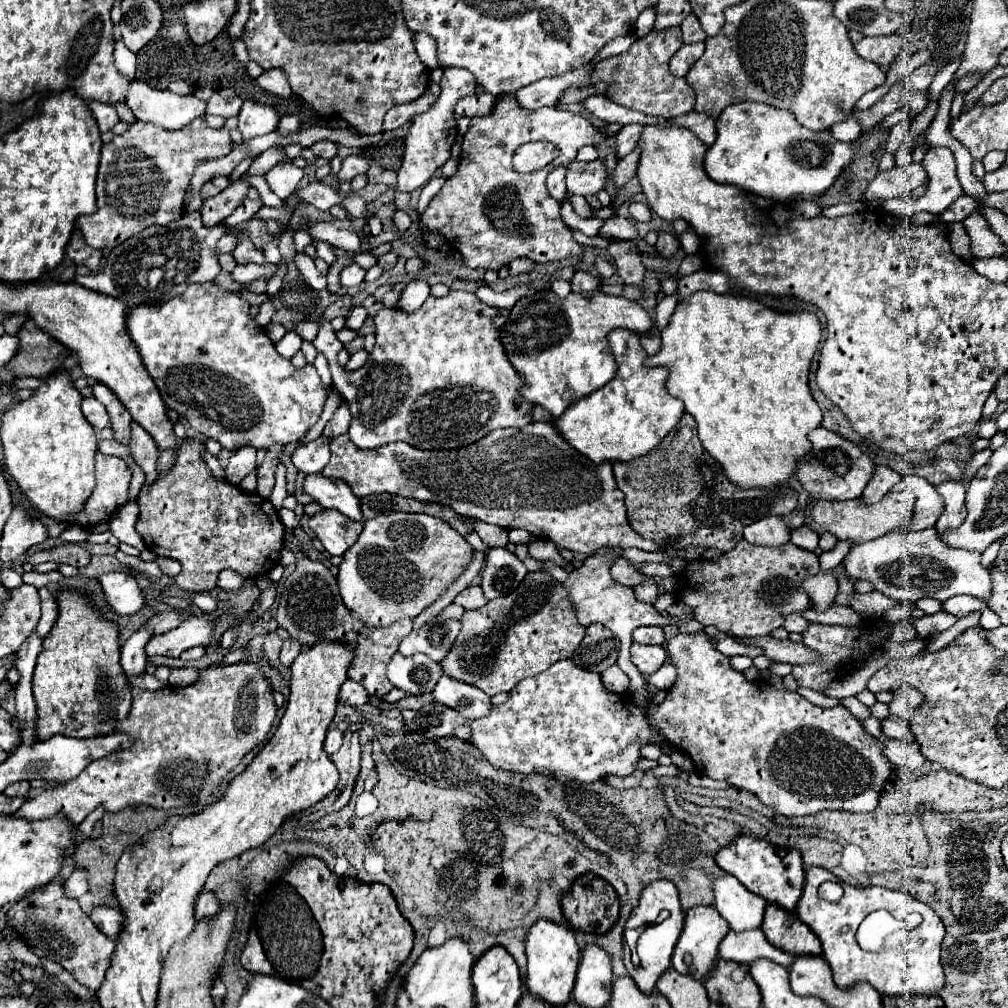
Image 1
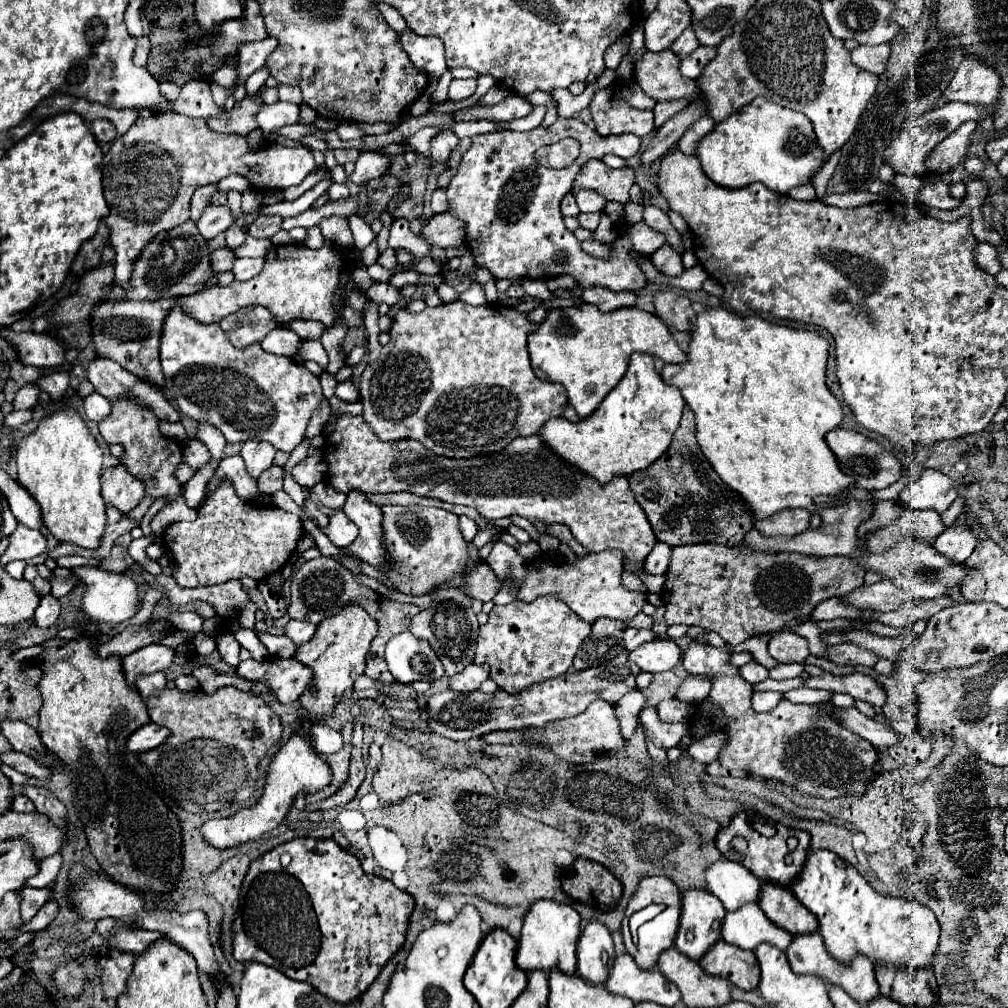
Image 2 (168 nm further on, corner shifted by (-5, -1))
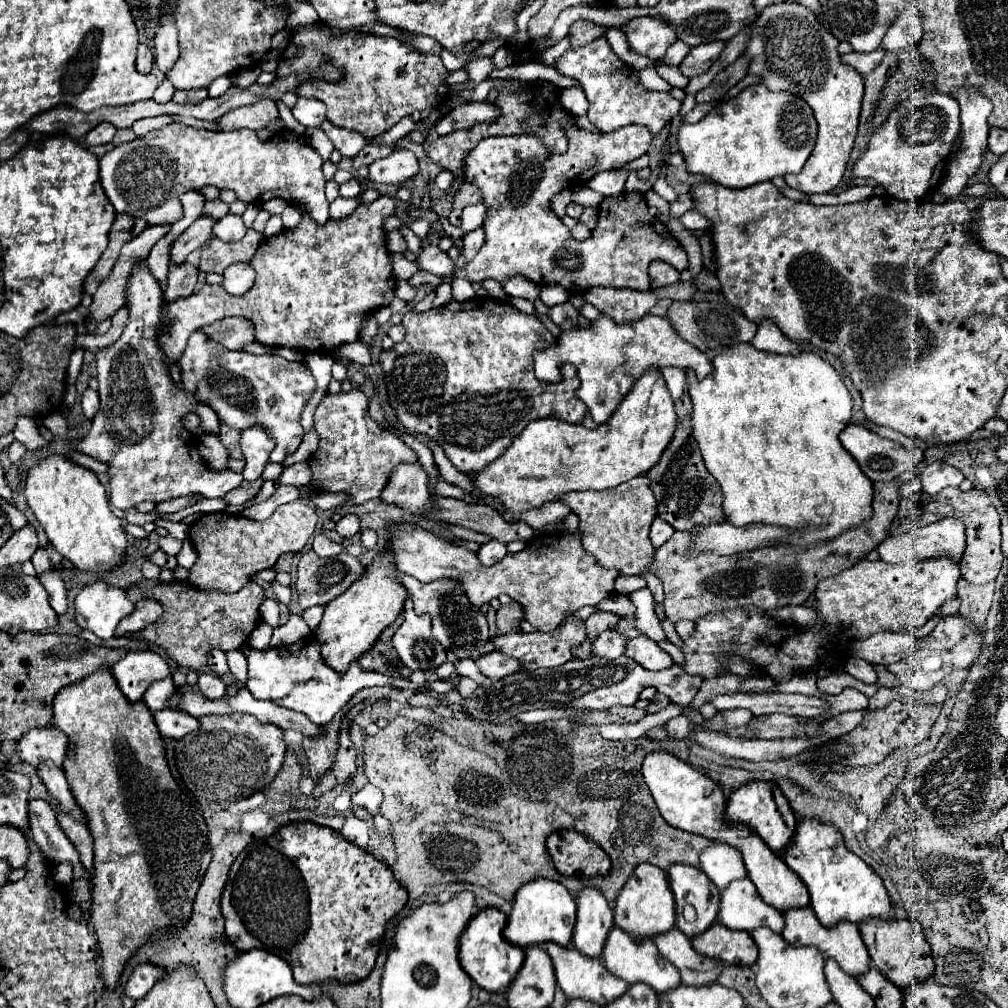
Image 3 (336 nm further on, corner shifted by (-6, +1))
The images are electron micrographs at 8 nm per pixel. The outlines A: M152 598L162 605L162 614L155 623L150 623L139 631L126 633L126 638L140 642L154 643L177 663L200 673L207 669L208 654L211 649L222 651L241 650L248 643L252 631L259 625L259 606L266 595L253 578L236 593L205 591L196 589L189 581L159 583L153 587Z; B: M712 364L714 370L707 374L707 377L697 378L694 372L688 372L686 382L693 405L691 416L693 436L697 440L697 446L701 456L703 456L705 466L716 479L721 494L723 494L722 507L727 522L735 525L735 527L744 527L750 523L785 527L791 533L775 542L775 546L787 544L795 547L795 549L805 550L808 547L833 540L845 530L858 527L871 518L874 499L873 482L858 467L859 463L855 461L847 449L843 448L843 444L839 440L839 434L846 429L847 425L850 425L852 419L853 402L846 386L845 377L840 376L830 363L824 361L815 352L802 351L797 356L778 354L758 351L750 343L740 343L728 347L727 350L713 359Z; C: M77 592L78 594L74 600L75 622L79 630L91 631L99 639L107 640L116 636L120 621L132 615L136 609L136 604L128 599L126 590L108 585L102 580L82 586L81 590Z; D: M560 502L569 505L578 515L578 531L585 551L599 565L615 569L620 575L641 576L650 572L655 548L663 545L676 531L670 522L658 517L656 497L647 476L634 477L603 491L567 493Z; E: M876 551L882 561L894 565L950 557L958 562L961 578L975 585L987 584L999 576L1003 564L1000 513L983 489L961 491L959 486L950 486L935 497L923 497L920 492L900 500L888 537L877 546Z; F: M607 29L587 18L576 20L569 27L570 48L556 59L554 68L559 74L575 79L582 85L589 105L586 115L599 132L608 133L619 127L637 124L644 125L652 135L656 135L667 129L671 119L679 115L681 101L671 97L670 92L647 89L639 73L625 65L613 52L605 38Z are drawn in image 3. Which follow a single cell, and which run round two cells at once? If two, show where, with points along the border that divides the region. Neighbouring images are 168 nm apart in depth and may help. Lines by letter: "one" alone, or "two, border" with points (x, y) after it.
A: one
B: one
C: one
D: two, border (657, 516), (652, 520), (649, 528), (649, 539), (654, 548)
E: two, border (888, 536), (946, 516), (955, 516), (964, 524), (965, 535), (965, 547), (959, 562)
F: two, border (604, 36), (600, 36), (582, 46), (570, 48)

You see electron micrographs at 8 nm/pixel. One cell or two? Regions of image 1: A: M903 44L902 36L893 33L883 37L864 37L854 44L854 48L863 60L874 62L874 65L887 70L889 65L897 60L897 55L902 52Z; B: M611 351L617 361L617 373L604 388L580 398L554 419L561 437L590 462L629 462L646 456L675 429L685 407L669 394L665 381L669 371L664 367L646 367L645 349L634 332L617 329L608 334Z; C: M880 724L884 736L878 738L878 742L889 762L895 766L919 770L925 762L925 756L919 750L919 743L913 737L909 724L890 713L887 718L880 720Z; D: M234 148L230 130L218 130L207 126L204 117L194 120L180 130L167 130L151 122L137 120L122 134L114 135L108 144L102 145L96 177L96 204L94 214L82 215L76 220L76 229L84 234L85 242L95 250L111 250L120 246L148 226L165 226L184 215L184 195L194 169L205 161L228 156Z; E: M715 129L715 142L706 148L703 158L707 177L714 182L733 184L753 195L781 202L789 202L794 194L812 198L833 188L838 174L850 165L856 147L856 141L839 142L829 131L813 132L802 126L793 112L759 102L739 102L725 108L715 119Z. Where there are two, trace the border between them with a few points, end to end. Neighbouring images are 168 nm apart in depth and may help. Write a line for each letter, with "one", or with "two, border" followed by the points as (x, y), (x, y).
A: one
B: one
C: two, border (884, 736), (900, 739), (915, 741)
D: one
E: one

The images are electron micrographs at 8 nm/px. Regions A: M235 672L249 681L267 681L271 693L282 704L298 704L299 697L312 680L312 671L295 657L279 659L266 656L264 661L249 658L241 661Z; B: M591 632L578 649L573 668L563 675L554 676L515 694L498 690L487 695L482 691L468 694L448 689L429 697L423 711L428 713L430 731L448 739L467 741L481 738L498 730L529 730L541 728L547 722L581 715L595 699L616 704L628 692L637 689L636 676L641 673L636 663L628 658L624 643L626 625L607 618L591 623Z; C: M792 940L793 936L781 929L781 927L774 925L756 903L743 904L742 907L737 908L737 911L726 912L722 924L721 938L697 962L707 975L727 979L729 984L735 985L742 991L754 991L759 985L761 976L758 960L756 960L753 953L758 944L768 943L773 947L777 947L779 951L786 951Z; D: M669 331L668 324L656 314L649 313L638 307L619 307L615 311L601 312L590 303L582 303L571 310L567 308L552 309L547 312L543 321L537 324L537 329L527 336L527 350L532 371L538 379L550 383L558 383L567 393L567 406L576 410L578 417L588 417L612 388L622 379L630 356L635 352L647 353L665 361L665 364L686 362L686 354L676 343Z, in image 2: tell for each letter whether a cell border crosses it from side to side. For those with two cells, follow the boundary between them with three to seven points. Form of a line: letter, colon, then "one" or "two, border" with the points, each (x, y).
A: one
B: two, border (626, 653), (622, 652), (611, 659), (584, 669), (571, 669)
C: two, border (720, 938), (739, 948), (752, 951)
D: one

